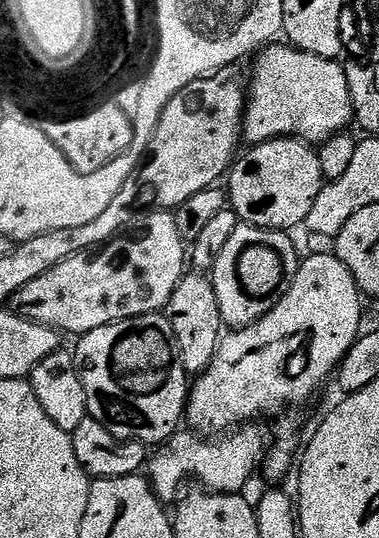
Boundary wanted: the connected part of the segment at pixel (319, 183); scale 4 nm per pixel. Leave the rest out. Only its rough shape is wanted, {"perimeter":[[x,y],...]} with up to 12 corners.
{"perimeter":[[271,140],[225,180],[242,223],[306,225],[325,186],[318,151]]}

